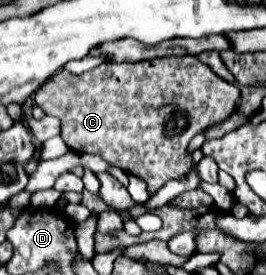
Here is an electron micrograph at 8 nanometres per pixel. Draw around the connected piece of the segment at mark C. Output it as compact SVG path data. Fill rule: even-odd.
M172 55L138 63L106 61L82 75L72 75L62 69L52 75L34 97L36 105L42 107L46 115L54 115L62 121L60 137L72 151L100 155L106 163L140 177L146 183L150 195L156 195L156 191L172 179L186 179L194 167L192 155L188 153L192 137L202 133L206 127L228 119L234 113L238 99L240 89L220 79L194 55Z

